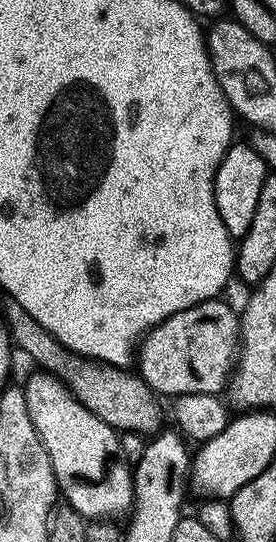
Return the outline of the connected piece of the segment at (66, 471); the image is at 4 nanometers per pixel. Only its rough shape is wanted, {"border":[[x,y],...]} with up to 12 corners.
{"border":[[58,377],[24,384],[58,492],[85,519],[134,504],[120,433]]}

